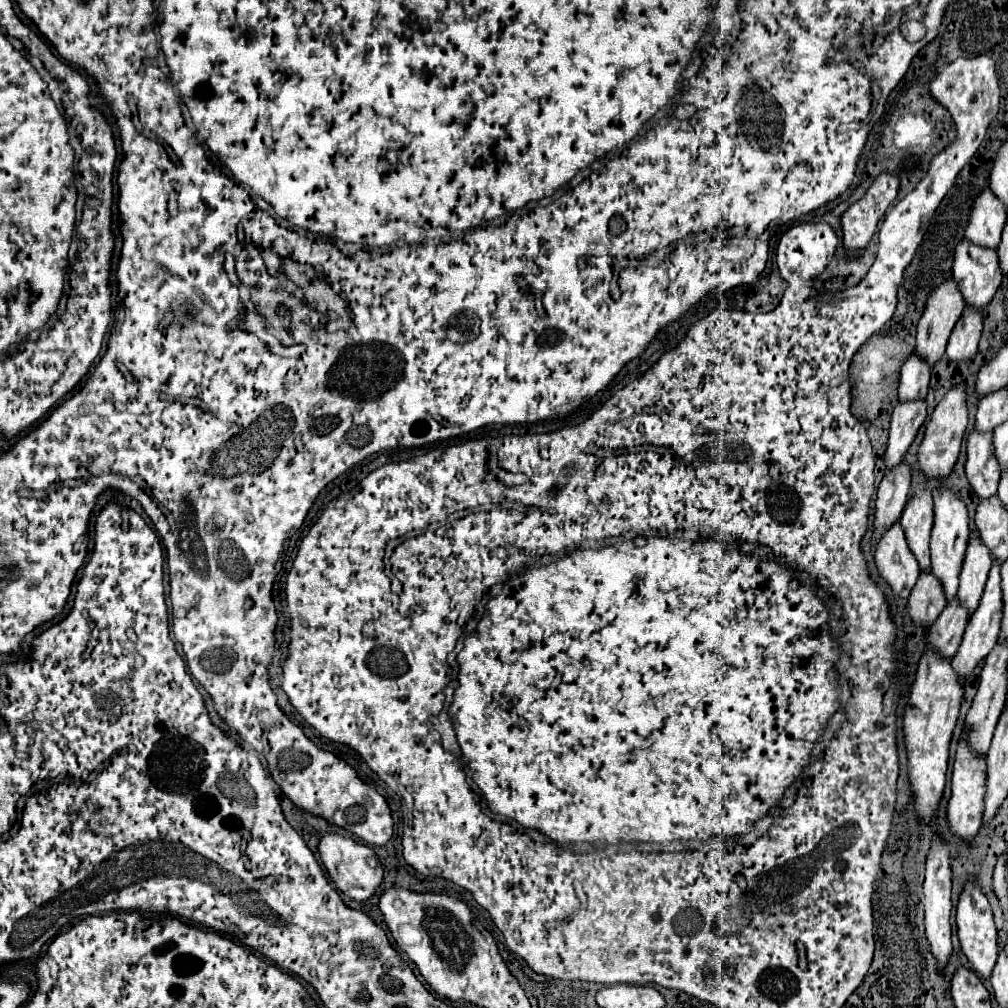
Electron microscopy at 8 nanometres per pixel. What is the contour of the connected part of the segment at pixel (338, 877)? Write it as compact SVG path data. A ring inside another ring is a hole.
M323 834L319 838L317 850L321 854L321 862L323 862L329 878L333 880L333 884L345 896L349 896L353 900L367 900L383 880L383 866L379 862L377 854L373 852L373 848L367 846L367 844L359 844L359 842L355 842L353 838L347 838L347 836Z

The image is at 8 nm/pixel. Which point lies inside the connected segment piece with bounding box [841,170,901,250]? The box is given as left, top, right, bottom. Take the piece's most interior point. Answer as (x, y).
(859, 222)

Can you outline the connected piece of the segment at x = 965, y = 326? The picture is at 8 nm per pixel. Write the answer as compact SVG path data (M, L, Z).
M965 310L959 322L955 324L955 330L951 332L947 344L947 356L951 362L971 360L977 354L981 328L983 328L983 316L975 314L975 310Z

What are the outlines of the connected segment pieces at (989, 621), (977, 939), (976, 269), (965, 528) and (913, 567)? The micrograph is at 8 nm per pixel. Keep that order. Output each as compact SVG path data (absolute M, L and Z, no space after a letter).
M993 562L993 568L989 572L989 580L987 580L987 586L985 586L979 610L975 610L975 618L971 618L971 622L967 624L967 630L963 634L963 642L959 646L959 652L951 658L953 672L957 674L961 684L965 684L965 680L973 674L977 664L995 648L995 644L997 644L995 642L995 634L999 634L1001 608L1003 608L1003 602L1001 602L1001 590L999 590L999 566L997 566L997 562Z
M965 884L965 890L959 898L959 904L957 904L957 936L961 942L961 950L967 956L967 960L971 962L973 970L983 980L989 980L989 976L997 964L999 944L997 944L997 928L993 922L991 906L989 906L985 894L981 892L981 888L977 884Z
M967 240L957 244L953 280L967 306L983 312L993 300L1001 278L997 252L973 246Z
M947 490L935 492L933 502L935 502L935 524L931 532L931 566L933 566L933 574L943 584L947 602L951 602L957 596L959 574L965 562L967 544L969 544L969 516L967 516L967 508L961 502L961 498L953 492L947 492Z
M899 522L879 540L875 548L875 564L879 576L887 580L893 594L899 598L909 598L921 570L905 542L903 528L899 526Z

